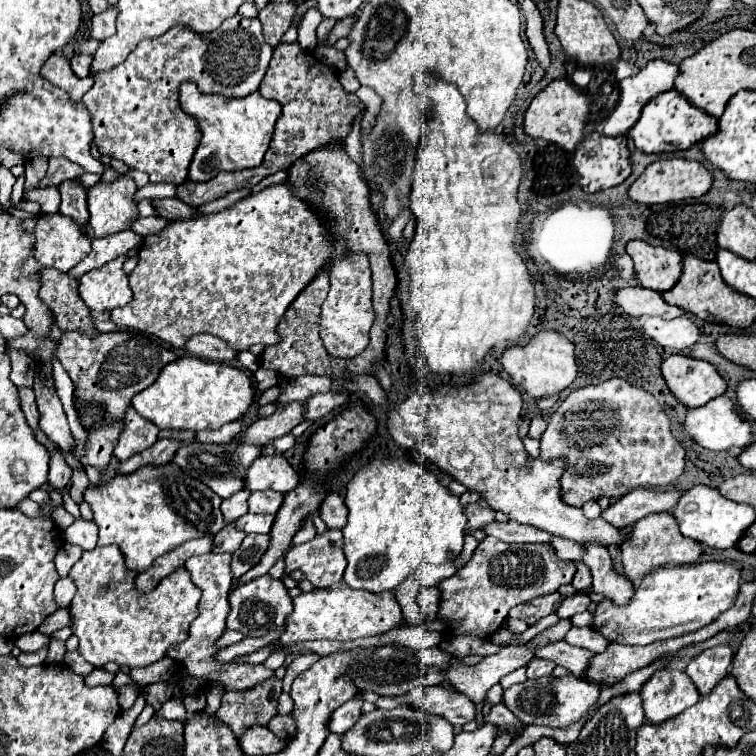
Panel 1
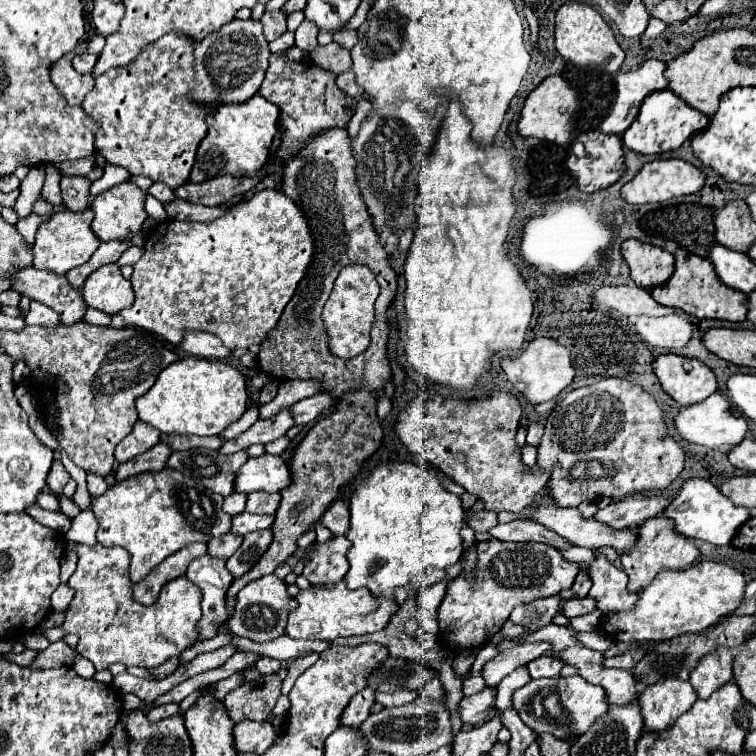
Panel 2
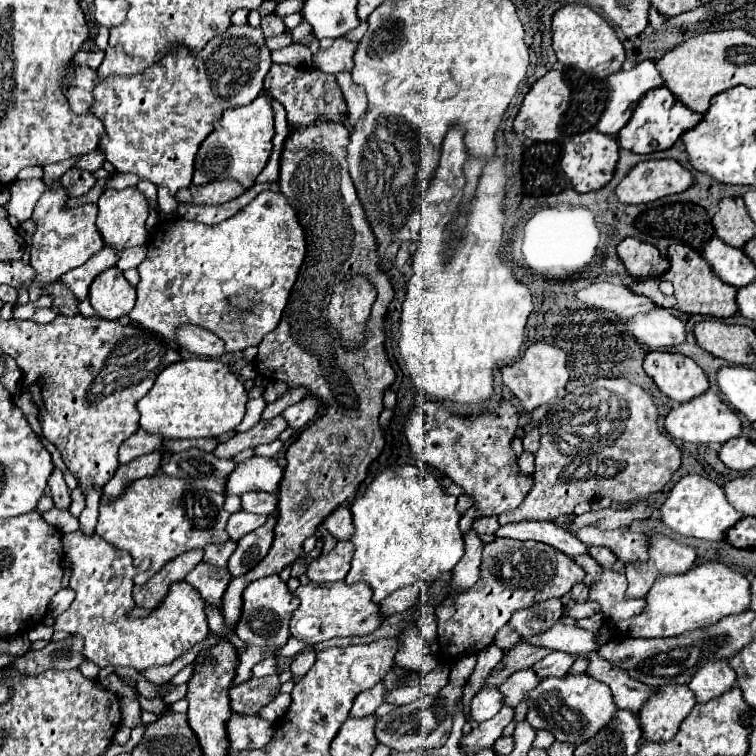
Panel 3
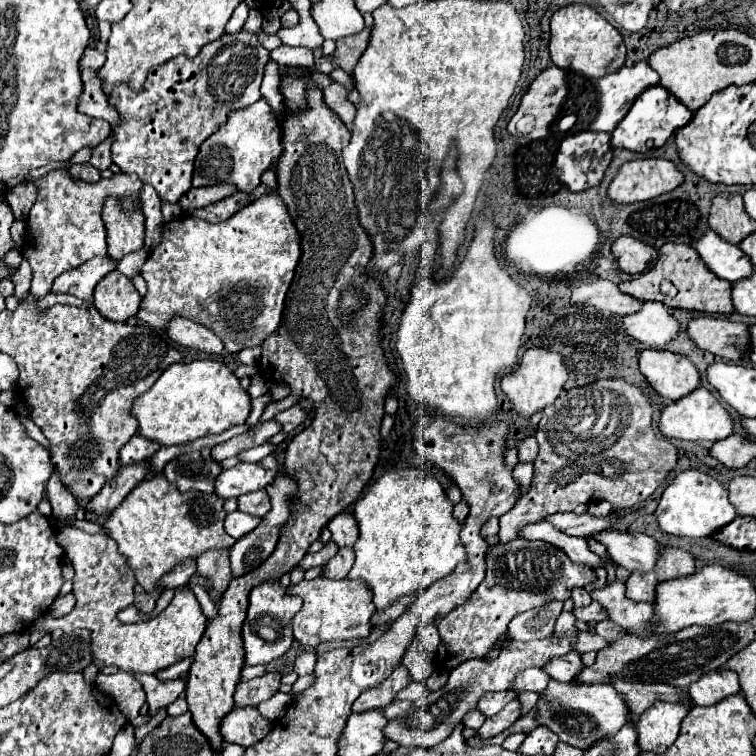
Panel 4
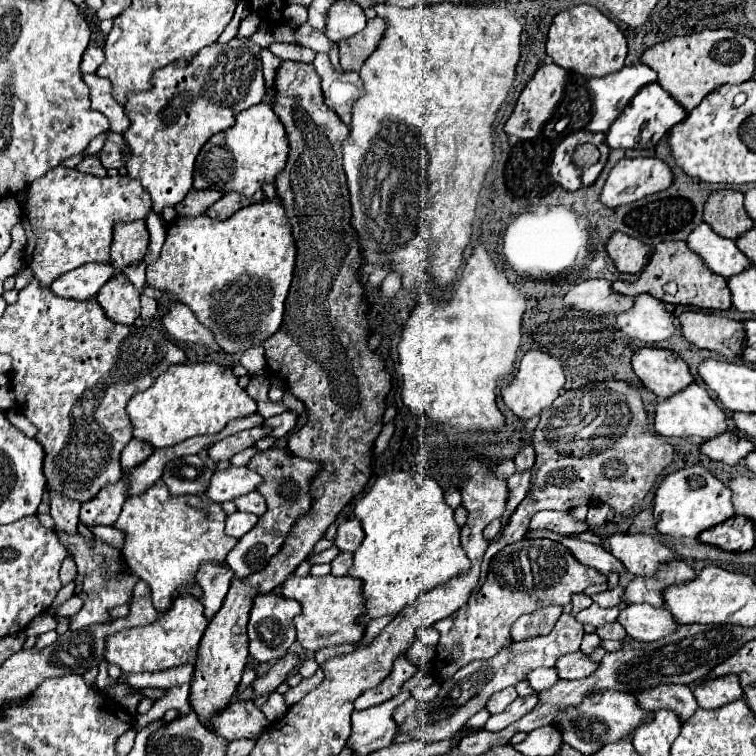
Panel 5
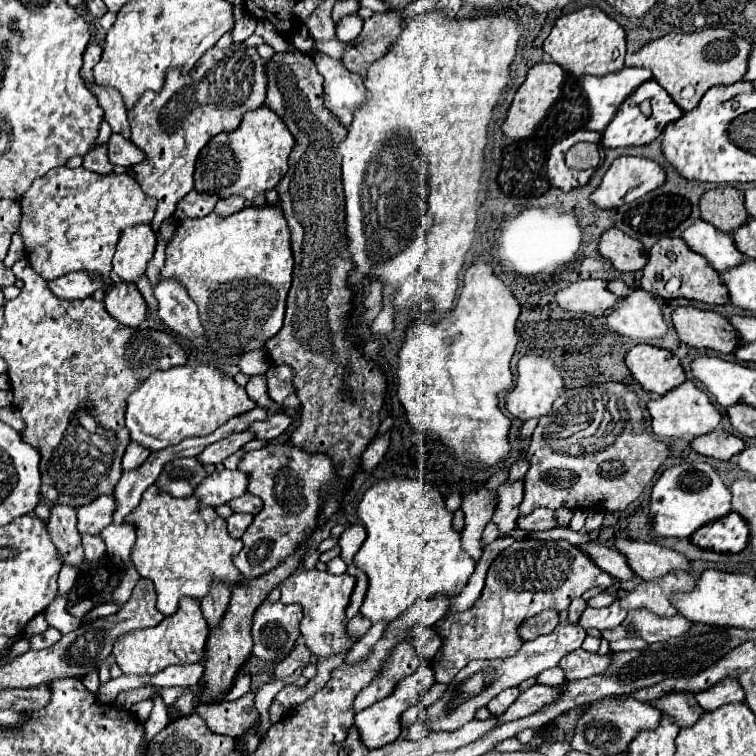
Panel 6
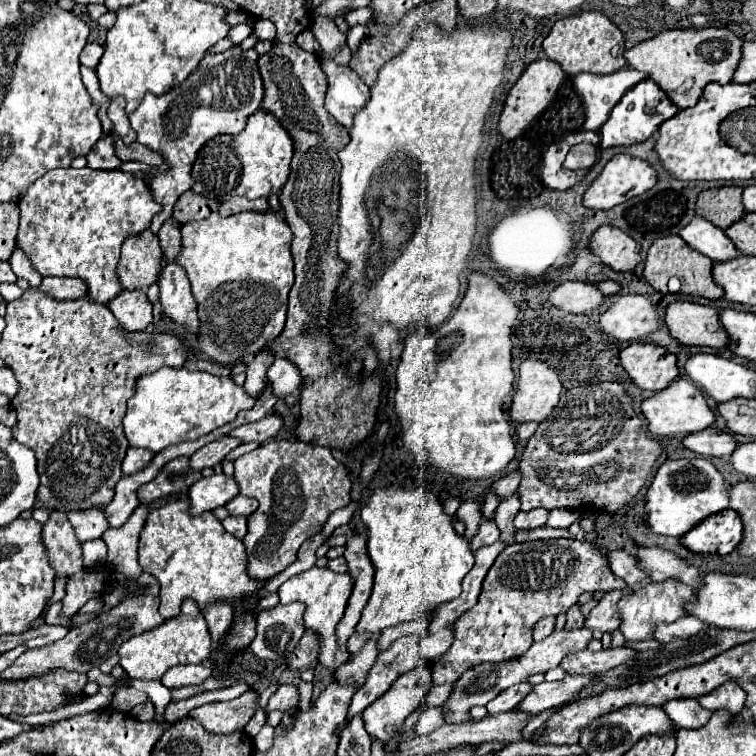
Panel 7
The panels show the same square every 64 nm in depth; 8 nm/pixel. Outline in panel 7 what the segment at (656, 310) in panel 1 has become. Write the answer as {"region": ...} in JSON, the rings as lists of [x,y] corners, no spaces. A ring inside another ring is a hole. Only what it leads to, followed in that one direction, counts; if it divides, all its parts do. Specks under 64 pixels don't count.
{"region":[[[564,282],[550,294],[550,304],[572,314],[594,312],[608,296],[588,282]]]}

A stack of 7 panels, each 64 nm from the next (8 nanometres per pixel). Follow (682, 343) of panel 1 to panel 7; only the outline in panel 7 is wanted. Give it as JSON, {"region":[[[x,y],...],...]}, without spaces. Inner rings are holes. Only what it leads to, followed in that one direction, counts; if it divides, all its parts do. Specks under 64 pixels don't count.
{"region":[[[622,294],[600,314],[600,328],[620,342],[636,342],[660,328],[660,316],[646,296]]]}

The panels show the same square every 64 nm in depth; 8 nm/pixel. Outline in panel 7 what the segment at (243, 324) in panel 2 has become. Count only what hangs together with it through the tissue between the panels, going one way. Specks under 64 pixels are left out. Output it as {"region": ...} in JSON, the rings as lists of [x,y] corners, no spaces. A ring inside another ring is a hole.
{"region":[[[218,212],[208,220],[192,220],[180,228],[182,246],[174,258],[186,270],[200,316],[200,348],[218,364],[232,364],[250,354],[258,354],[272,342],[286,322],[288,292],[294,284],[294,262],[290,252],[292,232],[280,212],[240,212],[222,218]]]}

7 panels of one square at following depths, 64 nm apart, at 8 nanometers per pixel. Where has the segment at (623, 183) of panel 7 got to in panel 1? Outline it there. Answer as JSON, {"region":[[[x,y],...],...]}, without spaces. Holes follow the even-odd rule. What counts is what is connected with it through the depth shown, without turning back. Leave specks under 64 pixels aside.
{"region":[[[668,158],[650,164],[644,170],[644,174],[630,186],[628,194],[634,202],[644,202],[644,204],[664,204],[684,198],[700,198],[710,190],[712,180],[714,180],[712,174],[700,162],[684,160],[684,158]]]}

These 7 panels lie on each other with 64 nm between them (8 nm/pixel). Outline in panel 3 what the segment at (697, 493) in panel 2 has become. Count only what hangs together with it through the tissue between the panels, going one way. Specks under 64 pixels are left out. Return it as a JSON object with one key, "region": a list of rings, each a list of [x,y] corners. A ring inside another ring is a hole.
{"region":[[[688,474],[684,476],[672,490],[668,500],[660,506],[660,514],[662,514],[662,522],[672,528],[678,534],[684,536],[694,536],[694,538],[704,538],[704,540],[712,540],[712,542],[720,542],[726,538],[726,532],[738,522],[742,520],[742,512],[738,512],[728,500],[724,490],[698,474]]]}

